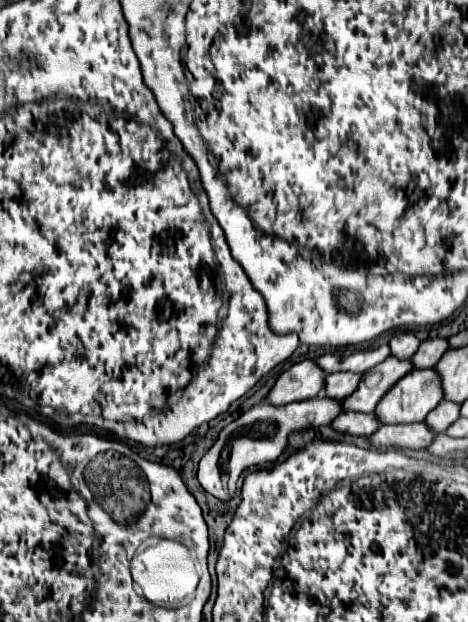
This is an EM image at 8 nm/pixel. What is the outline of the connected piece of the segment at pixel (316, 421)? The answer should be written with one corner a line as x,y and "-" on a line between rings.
317,395
317,399
287,403
281,407
273,407
271,403
259,403
229,423
221,433
213,447
205,453
199,463
197,479
201,487
217,499
227,501
237,487
241,473
249,465
265,465
275,461
283,449
287,447
287,435
291,431
301,431
307,427
319,427
331,423
339,413
343,413
339,399
329,399
325,395

